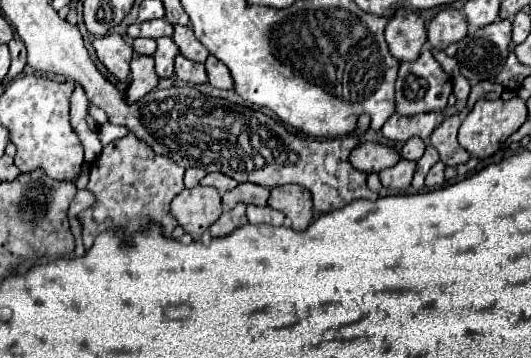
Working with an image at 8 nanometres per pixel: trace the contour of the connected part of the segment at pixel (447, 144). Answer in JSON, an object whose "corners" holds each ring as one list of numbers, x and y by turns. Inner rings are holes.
{"corners":[[444,117,444,121,432,131,428,143,440,153,440,161,444,165,460,165,470,159,470,153,460,147,458,143,458,127,460,127,460,117]]}

